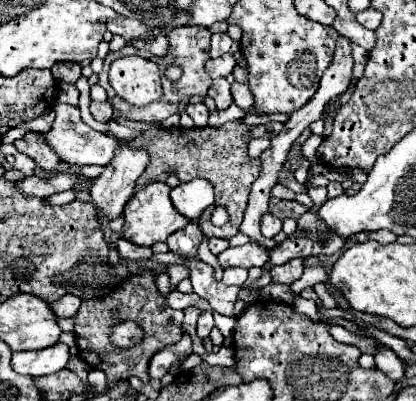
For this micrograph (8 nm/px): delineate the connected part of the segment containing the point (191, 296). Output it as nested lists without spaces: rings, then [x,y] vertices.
[[[180,291],[168,293],[166,299],[168,299],[168,305],[174,309],[188,309],[200,301],[200,297],[196,293],[180,293]]]

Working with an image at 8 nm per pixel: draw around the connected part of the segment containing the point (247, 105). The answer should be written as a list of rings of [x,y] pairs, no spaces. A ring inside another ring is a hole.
[[[232,83],[232,95],[234,95],[234,103],[244,111],[254,107],[254,97],[248,83]]]

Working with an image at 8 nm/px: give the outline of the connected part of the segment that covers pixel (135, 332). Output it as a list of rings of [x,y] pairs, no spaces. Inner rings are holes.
[[[124,321],[114,327],[112,343],[116,347],[130,347],[136,345],[140,339],[142,339],[142,329],[134,321]]]

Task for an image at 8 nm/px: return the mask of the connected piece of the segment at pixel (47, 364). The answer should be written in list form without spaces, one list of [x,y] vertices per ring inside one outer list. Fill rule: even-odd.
[[[56,343],[52,347],[46,347],[44,351],[12,353],[12,369],[18,371],[20,375],[40,377],[64,369],[68,359],[70,359],[68,345]]]

